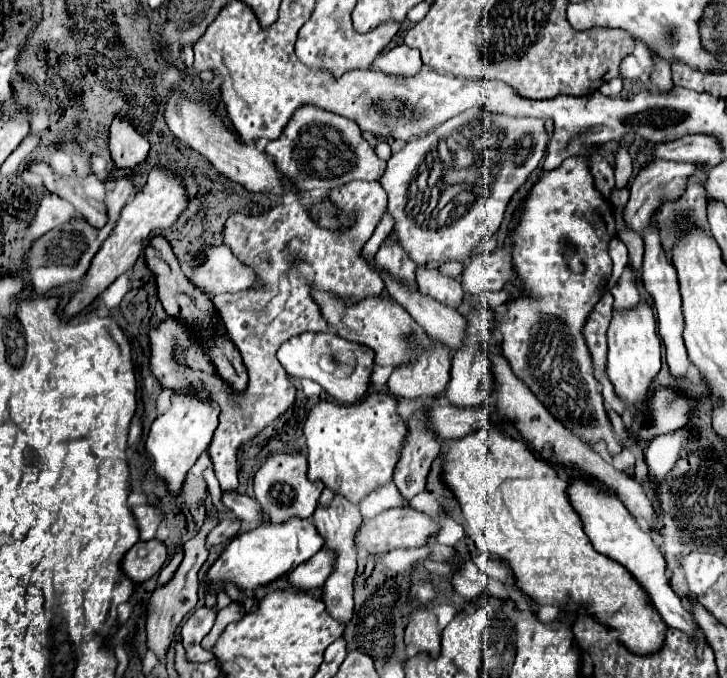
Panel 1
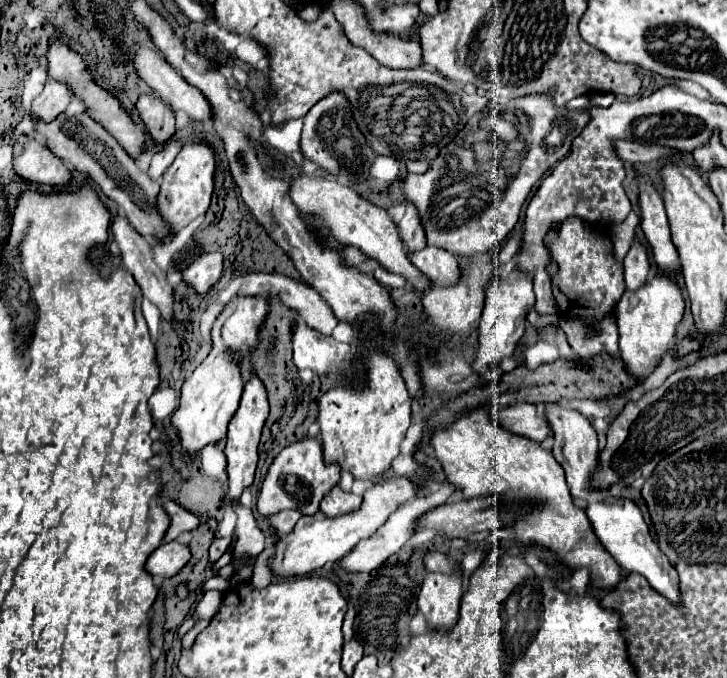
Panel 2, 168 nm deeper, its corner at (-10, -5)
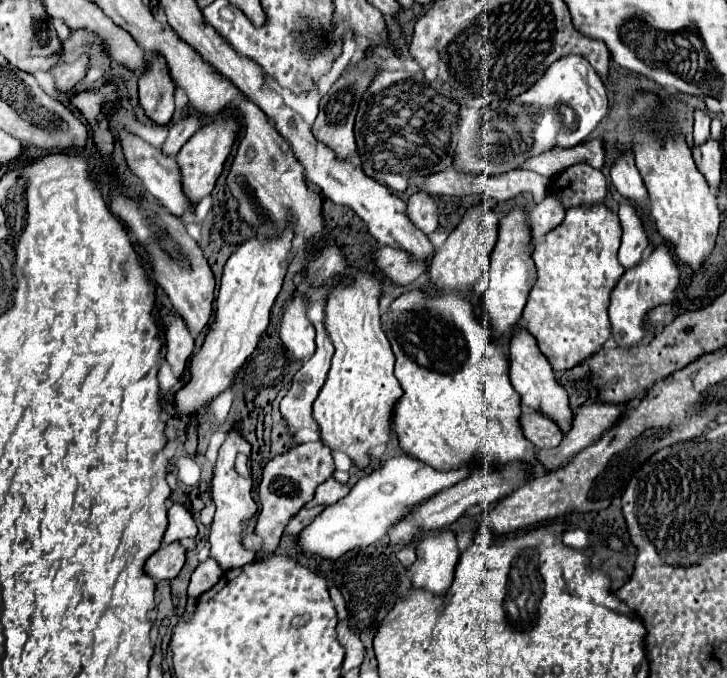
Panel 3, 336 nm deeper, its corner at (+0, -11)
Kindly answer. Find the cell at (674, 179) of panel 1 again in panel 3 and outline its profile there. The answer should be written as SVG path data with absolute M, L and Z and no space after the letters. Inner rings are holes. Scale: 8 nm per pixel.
M706 110L694 112L694 146L704 144L710 138L710 116Z

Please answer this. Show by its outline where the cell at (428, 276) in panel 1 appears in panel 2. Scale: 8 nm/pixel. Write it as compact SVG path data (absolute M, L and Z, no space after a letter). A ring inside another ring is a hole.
M424 246L418 252L410 252L408 258L432 282L452 284L460 276L460 268L458 268L456 258L448 250L444 250L444 248Z

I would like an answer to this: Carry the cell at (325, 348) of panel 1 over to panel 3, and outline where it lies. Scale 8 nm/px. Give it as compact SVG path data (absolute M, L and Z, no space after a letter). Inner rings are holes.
M296 296L282 318L280 340L296 362L304 362L314 354L314 328L306 316L306 300Z

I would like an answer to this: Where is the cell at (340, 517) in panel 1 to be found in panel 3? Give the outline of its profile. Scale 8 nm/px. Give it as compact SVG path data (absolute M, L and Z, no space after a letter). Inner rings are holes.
M328 478L324 484L320 484L316 488L314 498L306 506L310 508L310 506L330 506L330 504L336 504L338 500L342 500L348 494L348 490L350 488L346 484L340 484L334 478Z

